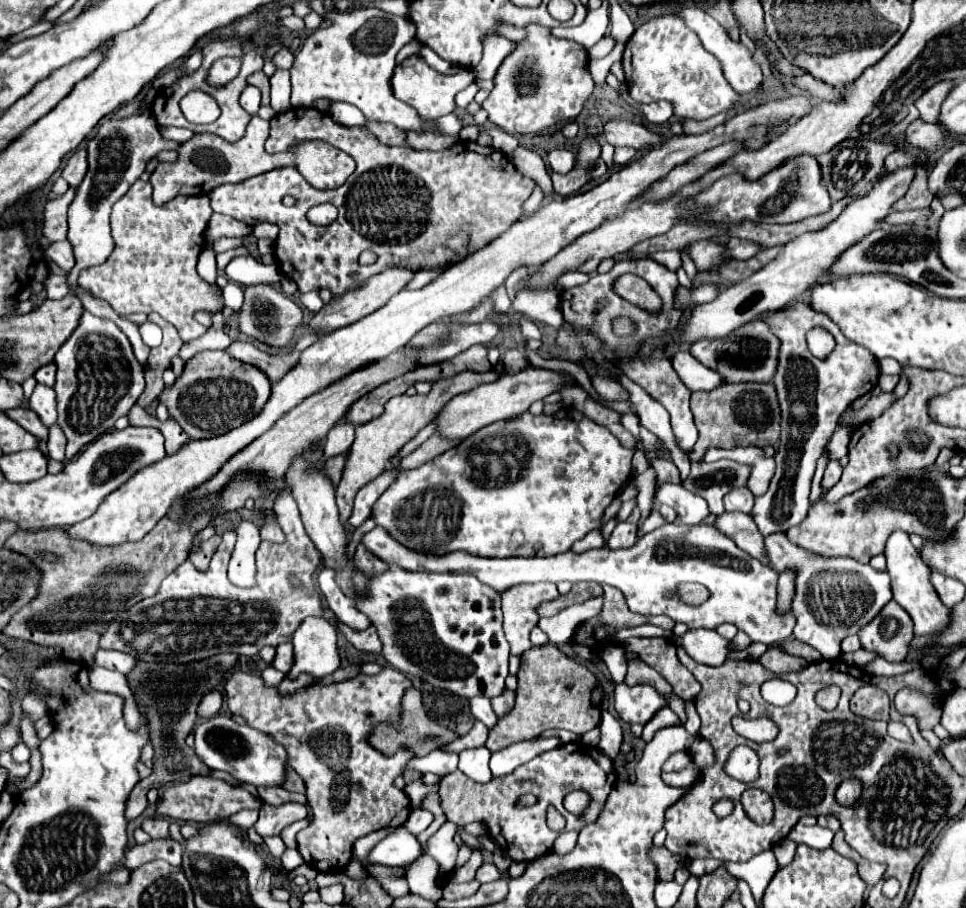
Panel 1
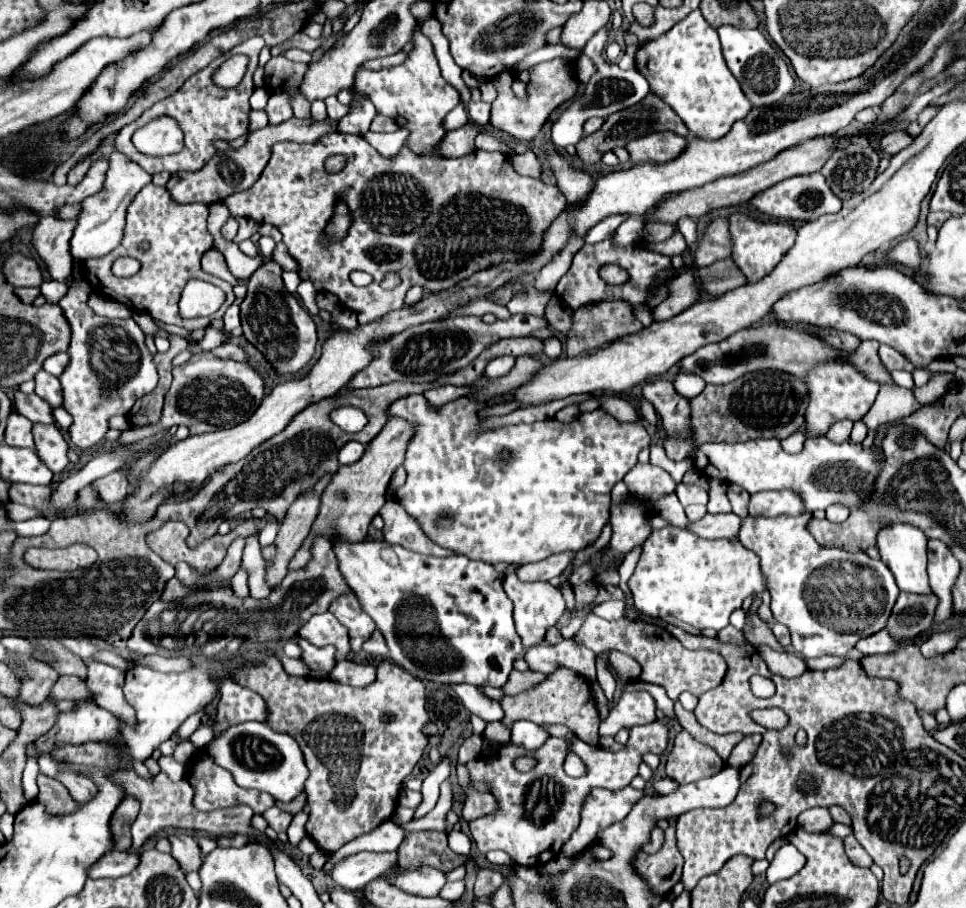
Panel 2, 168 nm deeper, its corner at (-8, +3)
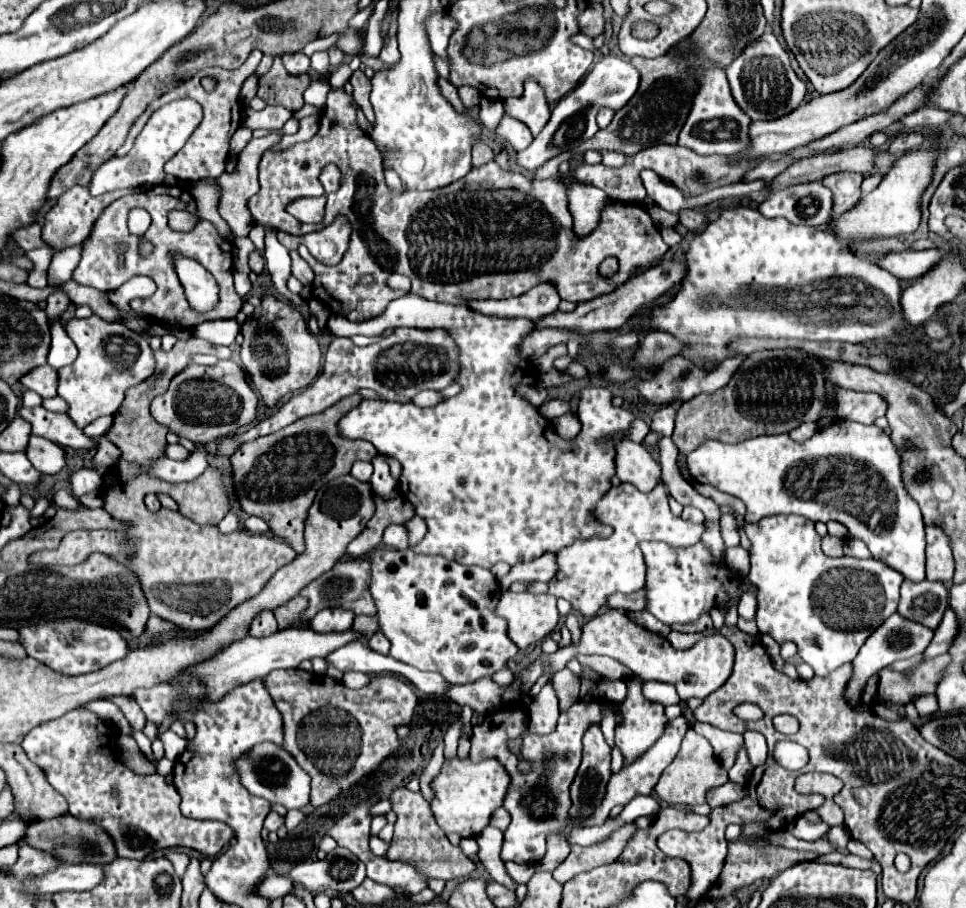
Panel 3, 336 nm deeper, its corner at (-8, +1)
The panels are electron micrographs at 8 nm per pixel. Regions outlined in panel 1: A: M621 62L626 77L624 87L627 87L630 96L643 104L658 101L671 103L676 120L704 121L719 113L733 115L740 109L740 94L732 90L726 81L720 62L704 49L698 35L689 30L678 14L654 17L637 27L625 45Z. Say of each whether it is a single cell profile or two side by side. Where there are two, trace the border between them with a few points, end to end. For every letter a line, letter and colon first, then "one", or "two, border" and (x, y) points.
A: one

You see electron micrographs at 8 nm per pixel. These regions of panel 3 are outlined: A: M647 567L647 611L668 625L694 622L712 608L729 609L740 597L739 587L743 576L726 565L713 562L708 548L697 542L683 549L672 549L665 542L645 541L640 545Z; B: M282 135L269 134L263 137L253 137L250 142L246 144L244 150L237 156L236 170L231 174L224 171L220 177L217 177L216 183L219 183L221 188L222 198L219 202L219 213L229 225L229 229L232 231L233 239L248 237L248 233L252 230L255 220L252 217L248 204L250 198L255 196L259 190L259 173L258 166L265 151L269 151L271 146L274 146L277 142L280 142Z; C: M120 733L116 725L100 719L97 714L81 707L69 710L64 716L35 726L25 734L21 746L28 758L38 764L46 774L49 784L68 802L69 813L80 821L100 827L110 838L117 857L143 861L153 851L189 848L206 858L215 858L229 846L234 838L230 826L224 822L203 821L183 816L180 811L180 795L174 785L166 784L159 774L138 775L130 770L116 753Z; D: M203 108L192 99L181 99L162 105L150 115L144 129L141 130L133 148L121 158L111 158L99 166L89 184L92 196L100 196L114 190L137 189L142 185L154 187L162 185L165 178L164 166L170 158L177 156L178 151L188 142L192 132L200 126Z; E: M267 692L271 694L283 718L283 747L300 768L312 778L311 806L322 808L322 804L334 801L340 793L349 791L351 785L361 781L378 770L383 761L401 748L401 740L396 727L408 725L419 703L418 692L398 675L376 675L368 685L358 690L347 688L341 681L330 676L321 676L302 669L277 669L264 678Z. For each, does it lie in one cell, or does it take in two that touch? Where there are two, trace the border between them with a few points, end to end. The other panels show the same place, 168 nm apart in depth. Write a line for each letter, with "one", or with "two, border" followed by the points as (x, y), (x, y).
A: one
B: one
C: one
D: one
E: one

